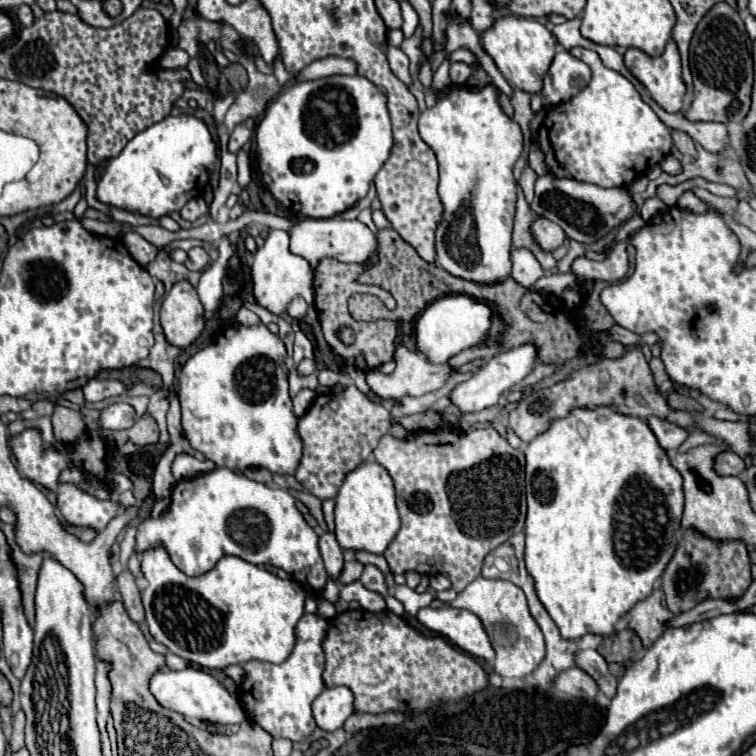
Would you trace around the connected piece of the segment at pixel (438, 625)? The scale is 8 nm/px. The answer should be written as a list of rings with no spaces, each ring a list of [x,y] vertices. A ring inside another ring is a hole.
[[[426,607],[420,609],[416,617],[424,627],[444,635],[450,643],[458,645],[466,653],[484,661],[492,661],[492,657],[496,657],[496,653],[492,653],[488,633],[484,633],[484,625],[474,613],[454,607]]]

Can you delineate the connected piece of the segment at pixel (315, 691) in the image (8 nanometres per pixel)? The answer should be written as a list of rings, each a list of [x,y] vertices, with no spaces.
[[[304,613],[296,627],[296,645],[284,663],[274,665],[262,661],[248,661],[244,665],[246,675],[240,685],[240,703],[248,719],[260,725],[274,739],[290,739],[292,743],[302,743],[316,729],[310,705],[324,691],[322,639],[326,635],[326,627],[328,623],[322,617]]]

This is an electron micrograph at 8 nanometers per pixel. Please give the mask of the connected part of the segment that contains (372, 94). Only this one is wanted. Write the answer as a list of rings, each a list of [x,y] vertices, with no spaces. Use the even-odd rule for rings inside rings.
[[[334,75],[286,87],[276,97],[276,101],[268,105],[264,117],[256,125],[258,167],[264,185],[288,211],[314,219],[340,215],[356,205],[356,201],[366,197],[370,181],[390,157],[392,143],[394,139],[390,115],[386,109],[386,95],[368,79],[358,75]],[[326,87],[342,87],[350,97],[350,107],[354,107],[352,137],[346,137],[344,145],[336,149],[320,147],[312,137],[306,135],[304,127],[304,111],[308,107],[310,95]],[[304,161],[310,161],[314,165],[310,173],[304,173]]]

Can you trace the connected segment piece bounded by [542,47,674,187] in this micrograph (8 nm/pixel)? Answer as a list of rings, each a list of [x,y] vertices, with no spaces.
[[[574,47],[568,53],[592,69],[592,79],[576,97],[550,107],[546,113],[542,127],[546,127],[548,147],[558,169],[550,169],[550,173],[598,187],[628,187],[670,155],[674,145],[670,129],[640,99],[634,85],[620,73],[604,67],[594,51]]]

